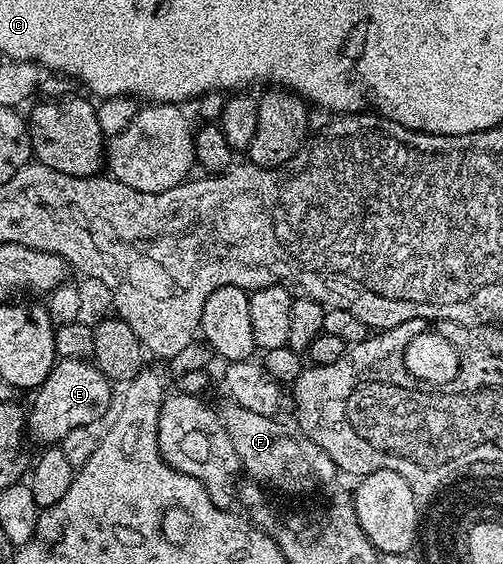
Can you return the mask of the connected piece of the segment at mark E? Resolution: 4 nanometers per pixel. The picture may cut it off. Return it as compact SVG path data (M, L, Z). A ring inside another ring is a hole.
M58 358L51 373L36 388L33 408L27 411L27 431L41 445L60 444L71 429L92 428L109 411L113 403L114 384L92 362L84 359Z

